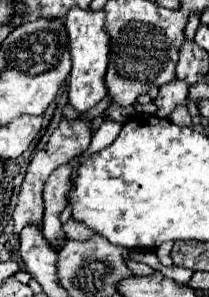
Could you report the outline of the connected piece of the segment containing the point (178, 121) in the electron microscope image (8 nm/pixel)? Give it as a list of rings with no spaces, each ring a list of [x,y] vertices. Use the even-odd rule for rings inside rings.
[[[179,105],[169,119],[171,119],[175,125],[183,125],[183,127],[191,127],[191,125],[193,125],[193,123],[191,123],[191,115],[189,115],[189,111],[187,111],[185,105]]]

